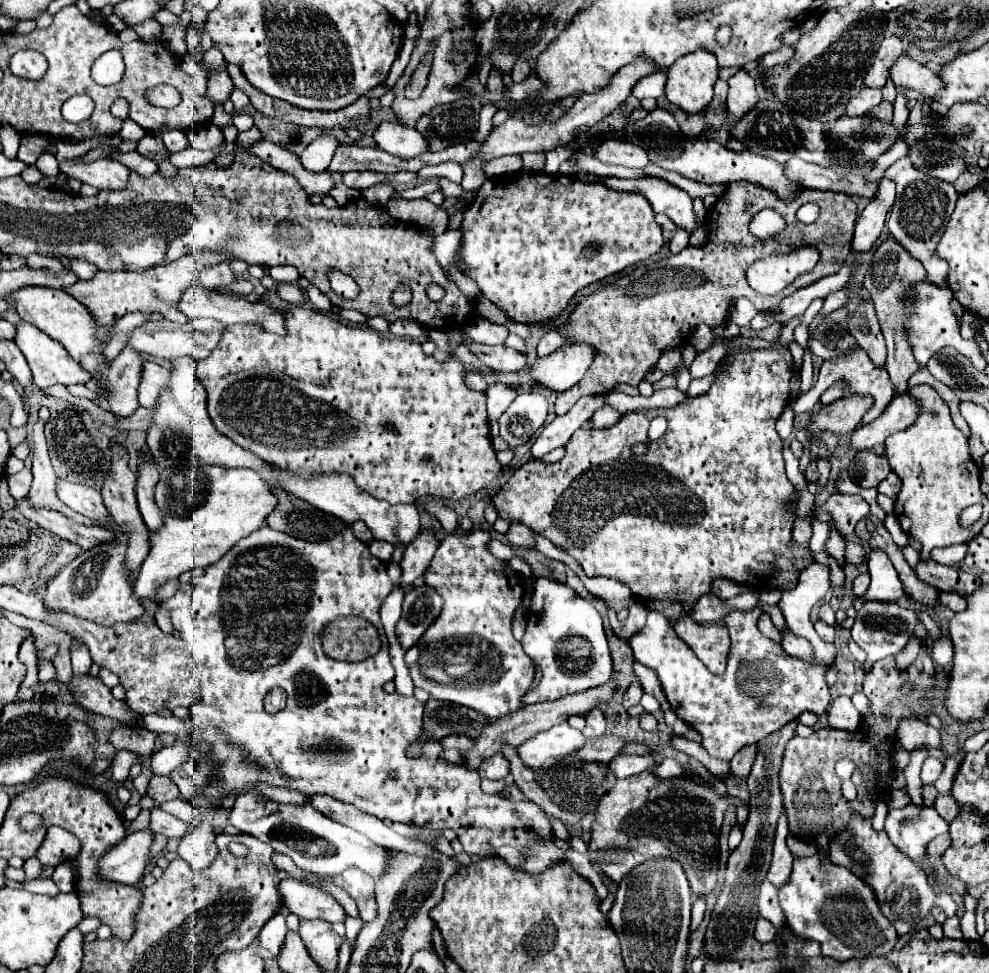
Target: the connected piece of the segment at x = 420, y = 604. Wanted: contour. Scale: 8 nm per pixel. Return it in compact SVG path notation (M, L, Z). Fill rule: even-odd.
M428 586L412 588L404 596L402 618L396 624L396 638L404 650L412 648L442 610L442 598Z

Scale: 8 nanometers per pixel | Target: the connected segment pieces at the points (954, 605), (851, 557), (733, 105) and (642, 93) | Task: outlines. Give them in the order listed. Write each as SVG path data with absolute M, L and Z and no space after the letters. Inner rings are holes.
M940 592L940 602L944 604L944 606L948 606L948 608L952 608L954 612L960 612L960 610L964 610L964 598L962 596L958 596L958 594L954 594L954 592Z
M848 540L846 542L846 550L844 550L844 560L848 564L854 564L854 566L860 566L866 562L866 552L864 552L864 546L860 546L858 542L854 540Z
M738 70L730 80L728 80L728 122L740 120L744 114L748 114L754 104L758 102L756 94L756 80L750 78L746 70Z
M658 70L654 74L648 74L646 78L640 78L636 82L636 86L632 88L632 94L642 100L642 98L660 98L664 94L664 86L666 86L666 72Z

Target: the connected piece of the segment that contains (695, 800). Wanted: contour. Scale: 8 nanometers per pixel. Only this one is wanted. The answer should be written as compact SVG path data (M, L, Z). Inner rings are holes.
M648 772L638 776L630 776L624 780L616 780L616 784L600 798L596 820L592 826L592 836L588 842L588 852L592 862L596 862L602 872L612 880L620 882L626 872L636 868L638 864L646 862L652 856L662 856L668 850L668 844L678 844L680 848L690 850L716 850L720 826L724 822L724 812L728 804L734 800L728 796L718 796L708 784L694 784L694 782L680 782L680 780L660 780Z

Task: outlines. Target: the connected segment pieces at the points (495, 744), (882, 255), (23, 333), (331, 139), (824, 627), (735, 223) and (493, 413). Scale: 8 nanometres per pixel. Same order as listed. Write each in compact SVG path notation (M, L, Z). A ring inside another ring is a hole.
M606 682L598 688L590 688L586 692L580 692L580 694L570 694L566 698L560 698L560 700L554 700L554 702L538 702L538 704L530 704L530 706L524 706L522 710L516 710L514 714L506 714L506 718L498 718L498 720L490 720L484 728L482 728L482 734L478 740L474 740L474 746L466 752L462 752L464 756L464 768L466 770L478 770L482 758L490 758L498 752L502 752L502 746L512 746L516 748L518 744L526 742L528 738L536 736L538 732L544 732L544 730L550 730L554 724L560 724L560 722L566 722L568 716L572 714L586 714L588 710L592 710L594 706L600 706L604 702L608 702L614 694L614 682Z
M886 236L882 240L882 244L872 250L870 268L868 268L866 276L864 276L864 288L870 292L870 298L872 298L874 306L876 306L878 318L880 318L882 334L886 338L886 346L888 346L886 370L890 374L890 380L892 380L896 396L904 394L908 390L908 380L918 370L918 364L914 362L910 344L906 340L908 336L904 332L904 320L906 320L906 314L910 314L910 306L904 304L904 290L906 290L906 286L910 282L921 282L924 280L926 280L926 270L922 266L922 262L918 262L916 258L906 254L902 244L898 244L894 238Z
M22 322L18 326L16 346L24 352L28 364L30 364L32 376L34 376L34 384L40 388L48 388L54 384L66 384L66 386L68 384L86 384L88 380L92 380L92 374L88 374L88 370L84 370L80 366L80 362L76 362L60 342L54 342L48 334L44 334L42 330L34 328L28 322Z
M324 132L322 136L318 136L302 154L302 166L310 172L324 172L330 166L330 160L334 156L334 152L338 150L340 140L336 136L332 136L330 132Z
M816 622L814 624L814 628L816 628L816 632L818 632L818 636L824 640L824 642L834 642L836 640L836 628L834 626L830 626L830 624L826 624L826 622Z
M734 182L730 184L724 194L718 198L718 202L708 210L706 214L706 228L708 228L708 240L702 248L686 248L682 250L680 254L668 254L668 252L662 252L654 258L648 258L646 262L638 262L634 266L630 266L630 270L626 270L626 276L606 284L604 288L592 292L590 296L584 296L582 302L574 308L570 320L558 328L558 334L564 336L570 342L586 342L592 350L594 350L594 358L592 358L592 364L588 368L588 372L584 374L584 378L576 384L576 388L570 388L562 394L558 394L556 398L556 414L562 416L566 414L576 402L578 398L582 396L592 396L592 394L608 394L614 390L616 384L632 384L632 386L638 386L640 380L646 376L646 372L650 368L656 366L658 362L658 356L662 350L666 348L672 348L672 346L682 346L686 342L686 334L690 334L696 326L700 324L708 324L710 328L714 326L720 326L728 320L728 310L730 310L730 302L740 298L740 296L746 296L760 312L764 310L778 310L778 304L782 300L782 296L786 294L792 294L794 290L802 288L802 286L808 286L824 276L830 276L830 274L836 274L840 270L840 266L844 264L846 256L850 254L850 244L830 244L834 242L834 238L838 234L848 234L848 228L850 228L850 234L854 230L854 222L856 222L856 202L850 198L850 196L844 196L844 194L832 194L832 192L802 192L798 194L798 198L794 198L794 202L782 202L776 194L774 196L766 196L768 190L762 190L760 186L756 186L754 182ZM746 202L752 202L752 208L772 208L776 210L778 214L784 214L784 220L786 220L786 232L800 232L796 242L788 238L786 244L802 244L802 242L812 242L822 258L820 262L816 264L816 268L812 272L806 272L802 274L800 278L796 278L784 292L782 296L762 296L758 292L754 292L748 284L746 284L746 268L760 256L764 256L764 244L758 244L756 238L750 236L748 232L748 212L744 212L744 206ZM806 202L812 202L820 206L820 216L816 218L814 224L802 224L798 218L796 218L796 210L806 204Z
M492 384L488 386L486 394L488 394L488 418L490 420L498 420L516 398L516 390L512 390L506 384Z

